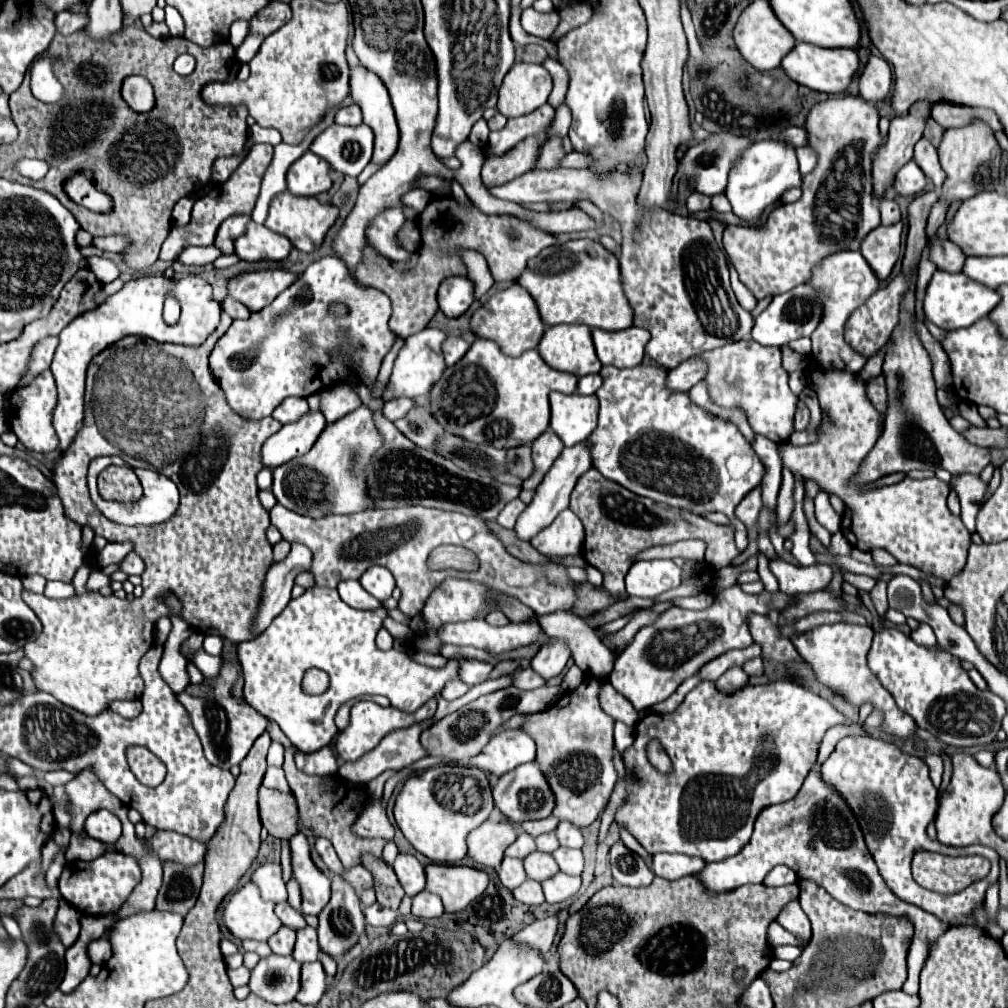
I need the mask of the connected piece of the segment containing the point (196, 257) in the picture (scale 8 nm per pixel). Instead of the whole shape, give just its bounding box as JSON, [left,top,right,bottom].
[178,245,222,265]

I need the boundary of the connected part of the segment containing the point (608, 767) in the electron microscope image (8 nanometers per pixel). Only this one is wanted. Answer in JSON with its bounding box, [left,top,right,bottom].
[522,675,618,827]

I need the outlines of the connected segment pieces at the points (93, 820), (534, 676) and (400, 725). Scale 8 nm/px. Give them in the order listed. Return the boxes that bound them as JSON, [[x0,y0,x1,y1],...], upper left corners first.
[[84,809,122,845],[508,667,546,689],[336,699,436,763]]

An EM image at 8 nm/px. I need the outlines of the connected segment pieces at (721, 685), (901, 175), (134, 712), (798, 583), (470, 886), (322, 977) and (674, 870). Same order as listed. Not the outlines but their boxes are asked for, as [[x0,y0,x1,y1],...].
[[716,667,748,695],[894,161,926,197],[110,701,142,719],[770,559,832,593],[426,865,488,913],[296,961,326,1005],[652,853,706,881]]

